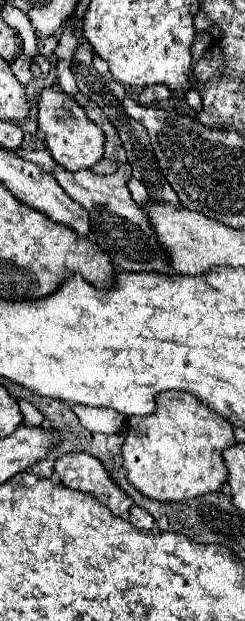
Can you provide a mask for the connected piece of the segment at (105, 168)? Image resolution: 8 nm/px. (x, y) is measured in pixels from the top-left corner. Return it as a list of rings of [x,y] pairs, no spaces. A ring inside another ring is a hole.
[[[102,158],[93,168],[91,171],[100,174],[100,175],[110,175],[115,173],[118,170],[118,164],[115,162],[111,162],[106,158]]]

